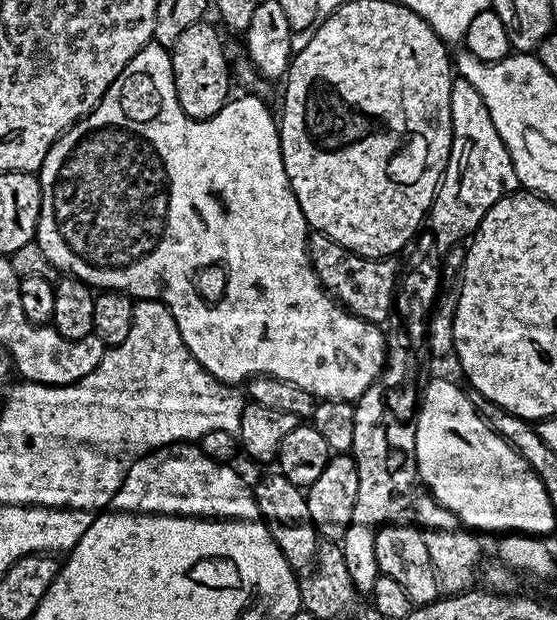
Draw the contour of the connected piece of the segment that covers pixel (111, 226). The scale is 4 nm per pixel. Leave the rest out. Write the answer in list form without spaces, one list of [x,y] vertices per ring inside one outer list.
[[[151,41],[144,45],[144,49],[140,49],[140,53],[136,53],[136,57],[132,57],[132,61],[128,61],[128,65],[124,65],[120,77],[116,77],[116,81],[108,85],[101,101],[83,119],[73,123],[58,136],[58,140],[48,149],[42,168],[36,174],[42,190],[36,247],[38,243],[43,257],[56,270],[62,271],[58,273],[87,283],[91,289],[122,291],[135,301],[156,299],[163,303],[172,313],[180,329],[180,337],[184,337],[184,345],[188,345],[188,353],[192,353],[192,357],[196,357],[200,366],[221,383],[238,385],[241,384],[241,379],[246,381],[259,375],[271,375],[280,381],[300,385],[300,389],[308,389],[319,401],[357,401],[368,388],[379,382],[387,363],[387,336],[384,331],[382,333],[383,328],[379,324],[369,323],[351,315],[322,286],[314,272],[310,257],[308,224],[284,173],[278,123],[275,116],[274,119],[270,116],[264,100],[257,99],[254,95],[242,95],[239,99],[231,98],[213,119],[188,117],[184,109],[180,109],[180,101],[176,97],[170,52]]]

